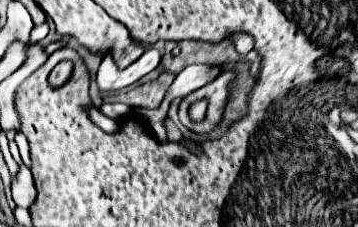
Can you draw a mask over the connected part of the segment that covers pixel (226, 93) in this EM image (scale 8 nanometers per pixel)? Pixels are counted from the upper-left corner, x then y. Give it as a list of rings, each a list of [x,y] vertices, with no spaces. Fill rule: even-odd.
[[[220,71],[220,75],[212,83],[186,95],[178,107],[178,117],[180,117],[182,125],[186,125],[190,131],[194,131],[198,135],[206,135],[206,133],[214,131],[222,121],[224,107],[230,99],[230,87],[232,87],[232,71]],[[200,99],[208,101],[208,113],[202,123],[194,123],[188,117],[188,107],[190,107],[190,103],[200,101]]]

